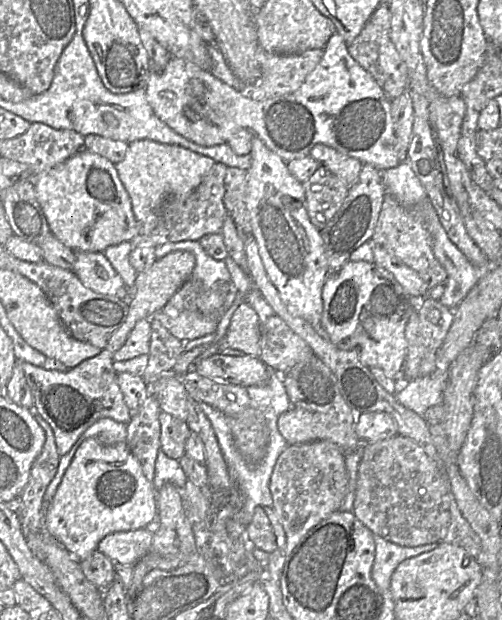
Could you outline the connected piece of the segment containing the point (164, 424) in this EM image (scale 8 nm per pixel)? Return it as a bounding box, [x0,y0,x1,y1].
[159,411,192,460]

